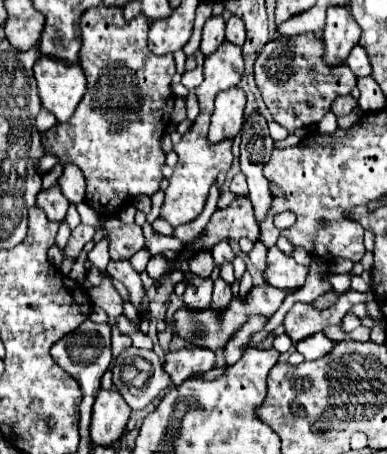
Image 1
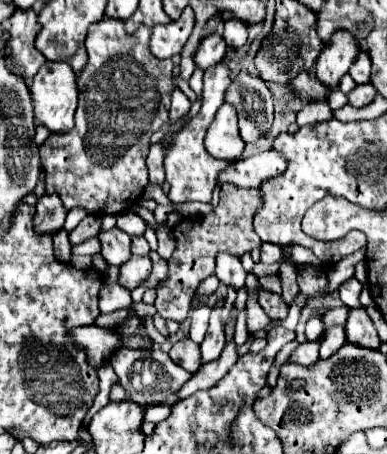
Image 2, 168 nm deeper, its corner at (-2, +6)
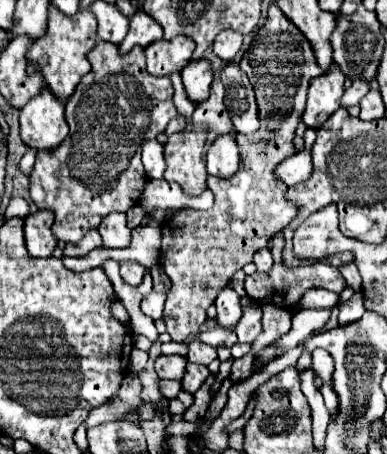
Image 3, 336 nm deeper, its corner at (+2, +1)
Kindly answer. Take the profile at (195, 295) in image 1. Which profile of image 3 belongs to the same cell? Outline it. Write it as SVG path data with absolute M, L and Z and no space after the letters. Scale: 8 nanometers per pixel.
M192 339L188 343L188 361L192 363L202 363L202 365L210 365L214 359L216 359L216 349L198 341L198 339Z

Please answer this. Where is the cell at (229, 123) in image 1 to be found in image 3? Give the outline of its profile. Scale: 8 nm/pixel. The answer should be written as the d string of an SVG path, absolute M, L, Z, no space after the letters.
M234 133L220 135L220 139L216 139L210 145L206 161L208 161L210 175L216 175L220 179L234 175L238 171L238 163L240 163L240 147L236 143Z

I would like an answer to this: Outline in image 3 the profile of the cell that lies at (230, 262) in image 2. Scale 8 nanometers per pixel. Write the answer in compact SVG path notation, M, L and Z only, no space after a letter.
M222 287L220 295L214 301L216 309L218 309L218 323L222 327L234 327L240 317L242 317L242 307L240 307L240 295L230 287Z

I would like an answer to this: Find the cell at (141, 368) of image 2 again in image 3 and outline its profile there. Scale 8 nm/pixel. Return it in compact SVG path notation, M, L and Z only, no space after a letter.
M158 379L158 389L160 389L160 393L166 399L174 399L182 387L180 387L180 381L174 381L174 379L166 379L164 381L164 379Z

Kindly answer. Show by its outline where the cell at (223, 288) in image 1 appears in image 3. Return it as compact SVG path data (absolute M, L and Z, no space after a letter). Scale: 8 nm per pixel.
M188 363L186 365L186 375L182 379L182 387L190 393L196 393L200 389L200 385L208 379L210 371L206 365L198 365L198 363Z

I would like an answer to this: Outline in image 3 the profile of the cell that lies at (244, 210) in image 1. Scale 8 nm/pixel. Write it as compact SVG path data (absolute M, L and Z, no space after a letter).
M262 33L248 47L240 67L254 85L262 127L252 135L236 135L240 145L240 169L236 175L228 179L208 177L208 189L216 197L210 211L182 209L162 225L160 265L172 281L162 319L172 341L180 343L198 333L206 321L206 309L214 303L220 287L250 263L254 253L266 247L272 235L282 231L296 215L296 207L284 199L286 185L272 175L272 167L294 155L292 139L304 113L308 83L322 73L316 55L300 33Z

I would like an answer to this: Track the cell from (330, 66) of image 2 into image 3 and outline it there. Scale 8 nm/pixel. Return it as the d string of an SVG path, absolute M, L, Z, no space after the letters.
M334 63L328 73L322 73L320 77L310 81L308 103L302 115L302 121L308 127L320 127L336 109L340 109L340 99L344 95L344 79L346 75Z

